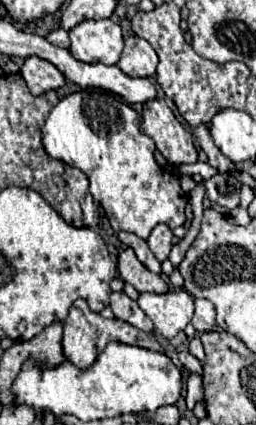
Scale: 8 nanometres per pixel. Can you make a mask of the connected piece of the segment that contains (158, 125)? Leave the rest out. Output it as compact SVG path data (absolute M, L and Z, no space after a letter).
M152 99L144 103L142 131L156 143L156 149L172 165L198 161L192 135L174 117L164 99Z

